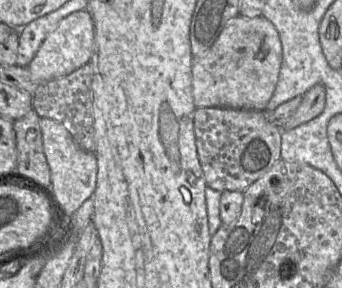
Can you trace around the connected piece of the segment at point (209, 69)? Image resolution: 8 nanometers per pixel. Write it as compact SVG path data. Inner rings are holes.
M263 16L230 20L205 53L193 59L192 95L196 108L264 111L275 90L282 45L274 25Z

